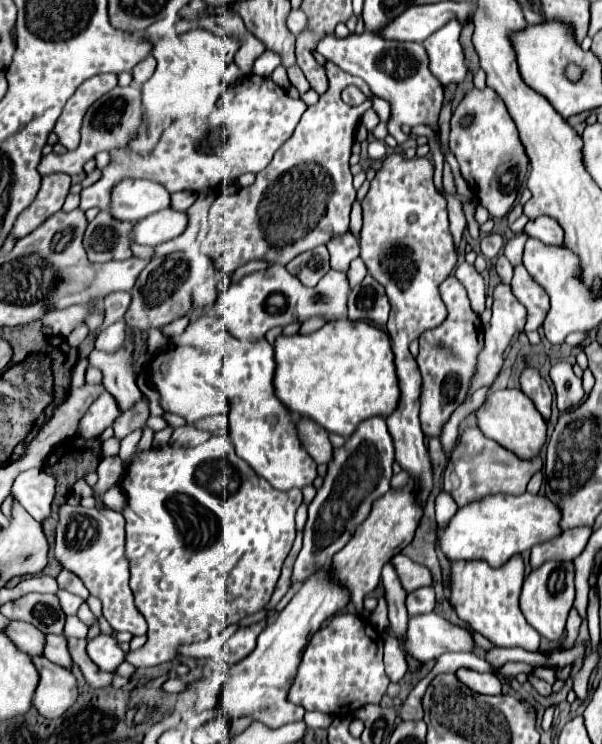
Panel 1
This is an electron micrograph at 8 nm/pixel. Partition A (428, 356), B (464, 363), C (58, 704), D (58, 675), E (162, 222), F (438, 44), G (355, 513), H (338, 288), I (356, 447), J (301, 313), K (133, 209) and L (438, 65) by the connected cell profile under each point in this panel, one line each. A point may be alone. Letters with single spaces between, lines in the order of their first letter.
A B
C D
E
F L
G I
H J
K

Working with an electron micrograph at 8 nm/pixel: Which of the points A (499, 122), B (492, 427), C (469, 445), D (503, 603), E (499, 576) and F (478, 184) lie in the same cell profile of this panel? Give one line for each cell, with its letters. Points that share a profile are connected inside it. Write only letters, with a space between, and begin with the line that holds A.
A F
B
C
D E

